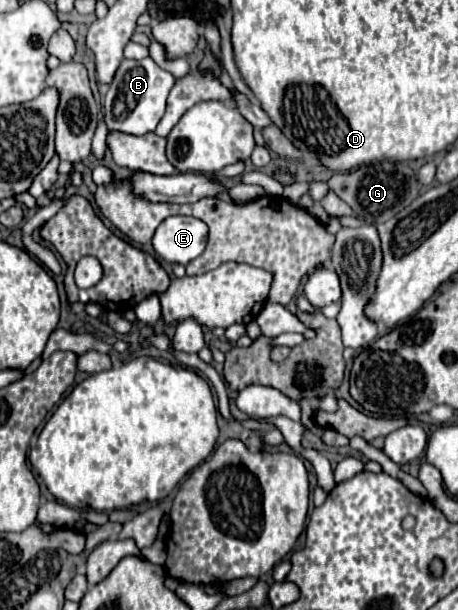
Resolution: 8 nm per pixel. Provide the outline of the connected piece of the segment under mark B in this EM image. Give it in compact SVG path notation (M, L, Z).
M153 58L123 60L105 94L103 114L109 130L125 132L131 136L143 136L147 132L153 132L157 120L161 120L161 116L165 114L165 100L169 96L169 88L173 86L173 80L175 76L159 68L153 62Z

